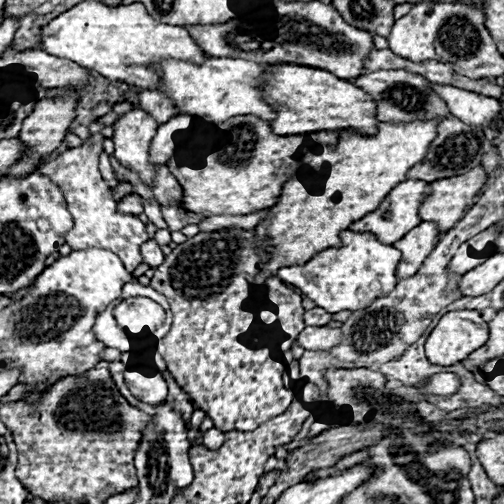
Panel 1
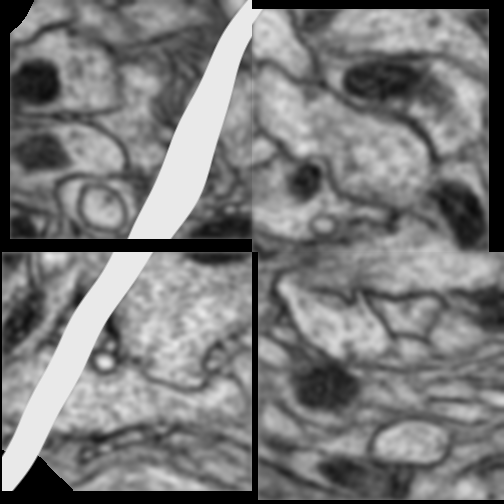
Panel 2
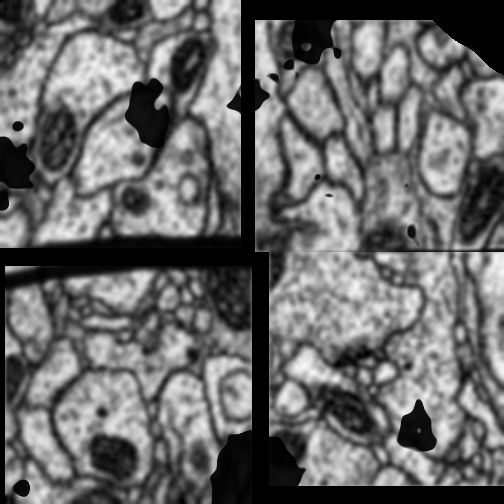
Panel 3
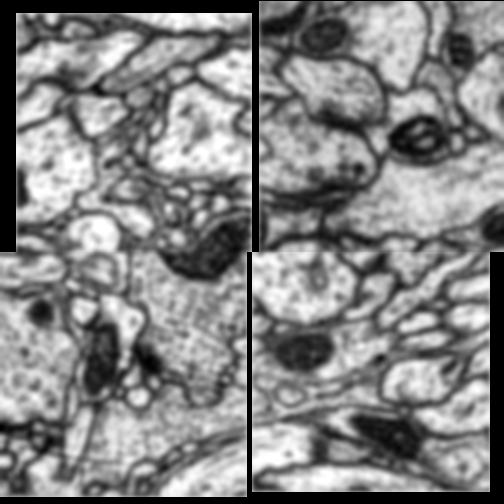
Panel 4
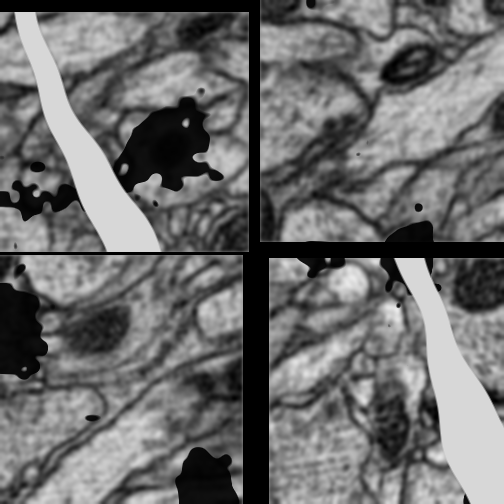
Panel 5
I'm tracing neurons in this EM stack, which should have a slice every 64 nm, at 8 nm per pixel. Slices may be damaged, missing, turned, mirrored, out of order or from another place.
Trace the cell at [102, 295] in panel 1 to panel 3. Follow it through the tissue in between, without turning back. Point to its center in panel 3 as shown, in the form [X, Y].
[185, 415]

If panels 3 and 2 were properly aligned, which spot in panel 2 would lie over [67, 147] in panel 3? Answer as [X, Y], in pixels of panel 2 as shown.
[369, 90]

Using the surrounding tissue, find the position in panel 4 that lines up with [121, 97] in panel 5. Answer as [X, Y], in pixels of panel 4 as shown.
[194, 64]

